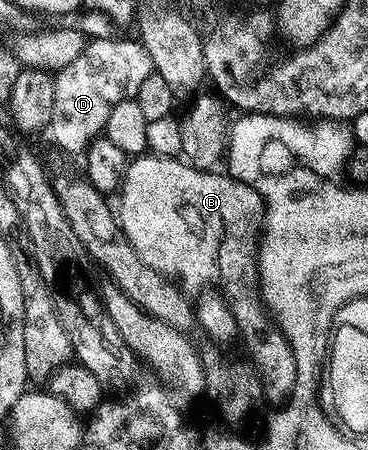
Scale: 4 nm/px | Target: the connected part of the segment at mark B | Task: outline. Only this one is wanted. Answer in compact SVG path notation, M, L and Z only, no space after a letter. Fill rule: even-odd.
M143 154L137 158L131 159L129 163L127 163L126 177L122 179L122 186L117 199L118 198L118 208L116 204L116 219L120 225L121 235L124 237L125 243L130 244L132 250L136 250L136 254L141 258L142 264L146 268L156 270L167 281L177 282L187 293L194 292L193 294L198 294L203 290L215 288L223 299L226 300L226 305L232 310L232 318L236 318L236 326L238 327L241 343L246 343L246 352L250 355L250 357L248 357L249 363L262 380L263 397L265 397L267 401L277 402L287 389L294 389L296 386L296 375L294 372L294 362L293 359L291 359L292 346L286 340L286 335L278 329L270 313L267 312L258 287L258 245L260 243L260 225L264 219L262 195L252 186L248 186L244 182L234 179L234 177L229 174L223 174L223 176L221 176L218 170L194 168L191 164L187 164L181 159L172 156Z

